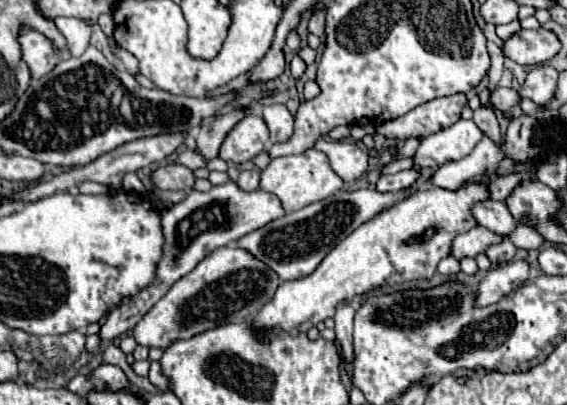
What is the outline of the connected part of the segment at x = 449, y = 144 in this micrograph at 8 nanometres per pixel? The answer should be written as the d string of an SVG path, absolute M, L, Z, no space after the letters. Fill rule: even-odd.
M458 120L454 126L440 130L420 142L414 156L416 168L438 168L452 160L462 160L482 140L482 130L474 120Z

